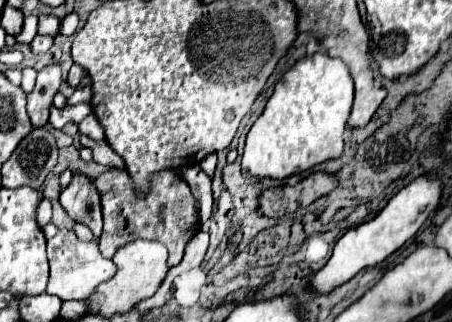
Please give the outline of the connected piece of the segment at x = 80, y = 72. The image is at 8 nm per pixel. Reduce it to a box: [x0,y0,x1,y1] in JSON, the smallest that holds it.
[67,63,87,87]

